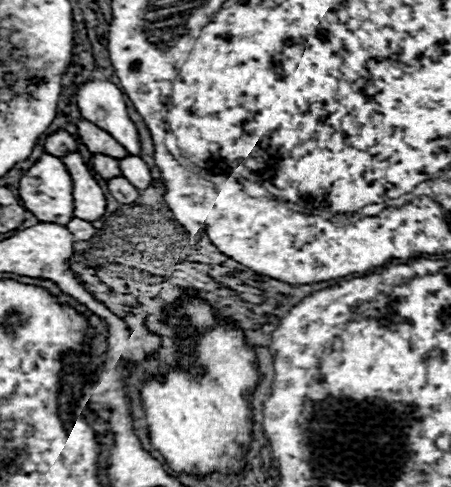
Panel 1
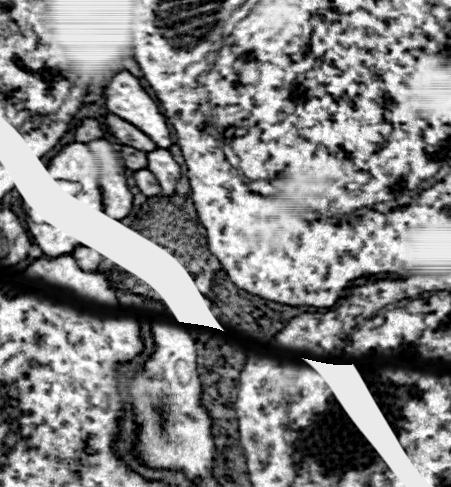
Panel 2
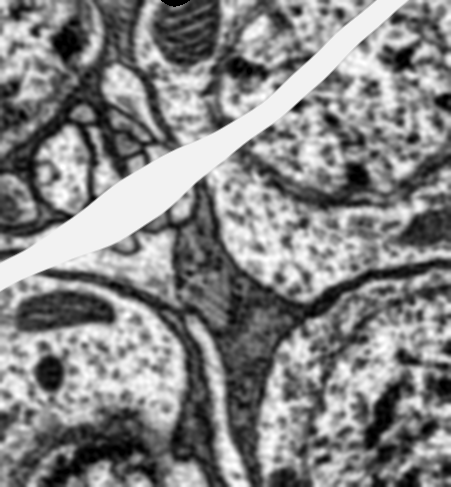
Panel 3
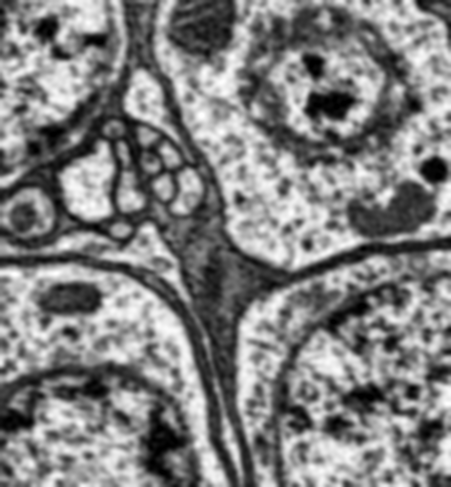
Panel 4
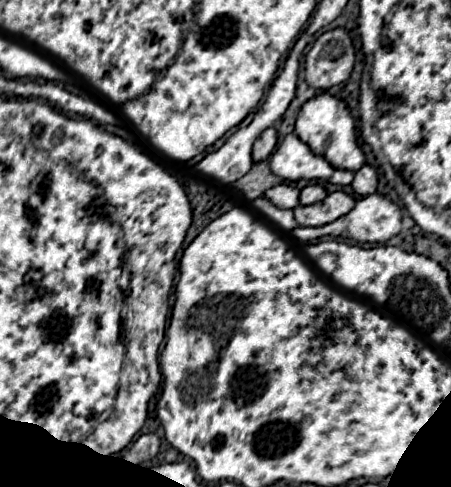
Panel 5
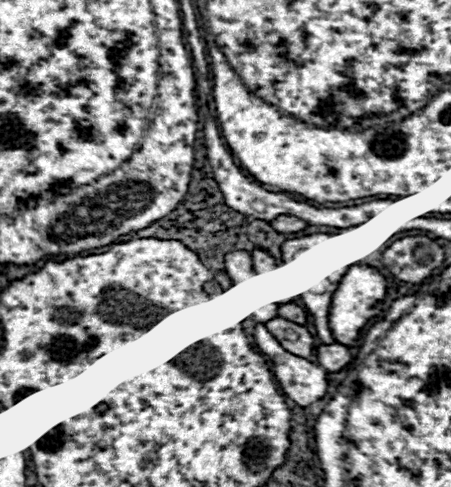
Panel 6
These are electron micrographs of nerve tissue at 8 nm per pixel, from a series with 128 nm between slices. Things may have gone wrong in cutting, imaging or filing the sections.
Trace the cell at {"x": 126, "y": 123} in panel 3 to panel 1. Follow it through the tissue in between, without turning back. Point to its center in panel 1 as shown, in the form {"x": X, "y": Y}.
{"x": 98, "y": 141}

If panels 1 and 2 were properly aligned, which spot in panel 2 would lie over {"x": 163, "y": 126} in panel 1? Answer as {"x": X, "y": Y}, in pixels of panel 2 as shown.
{"x": 176, "y": 111}

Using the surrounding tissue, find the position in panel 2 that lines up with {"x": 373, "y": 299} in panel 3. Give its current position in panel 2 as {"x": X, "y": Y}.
{"x": 367, "y": 297}

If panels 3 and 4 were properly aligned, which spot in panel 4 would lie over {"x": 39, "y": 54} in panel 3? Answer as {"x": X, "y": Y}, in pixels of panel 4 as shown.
{"x": 57, "y": 83}

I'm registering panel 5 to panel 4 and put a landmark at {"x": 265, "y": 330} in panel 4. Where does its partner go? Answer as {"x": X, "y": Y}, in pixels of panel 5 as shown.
{"x": 144, "y": 191}

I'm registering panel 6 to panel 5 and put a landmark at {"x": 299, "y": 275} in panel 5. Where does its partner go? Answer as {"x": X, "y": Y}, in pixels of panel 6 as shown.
{"x": 187, "y": 354}

